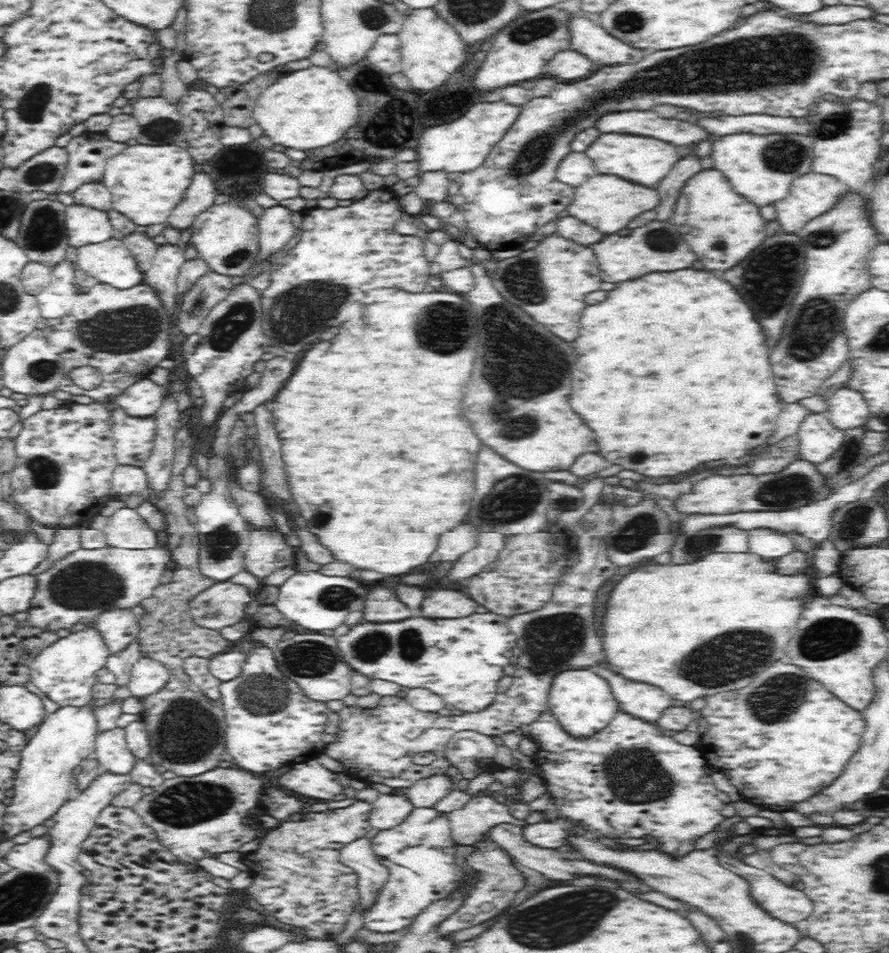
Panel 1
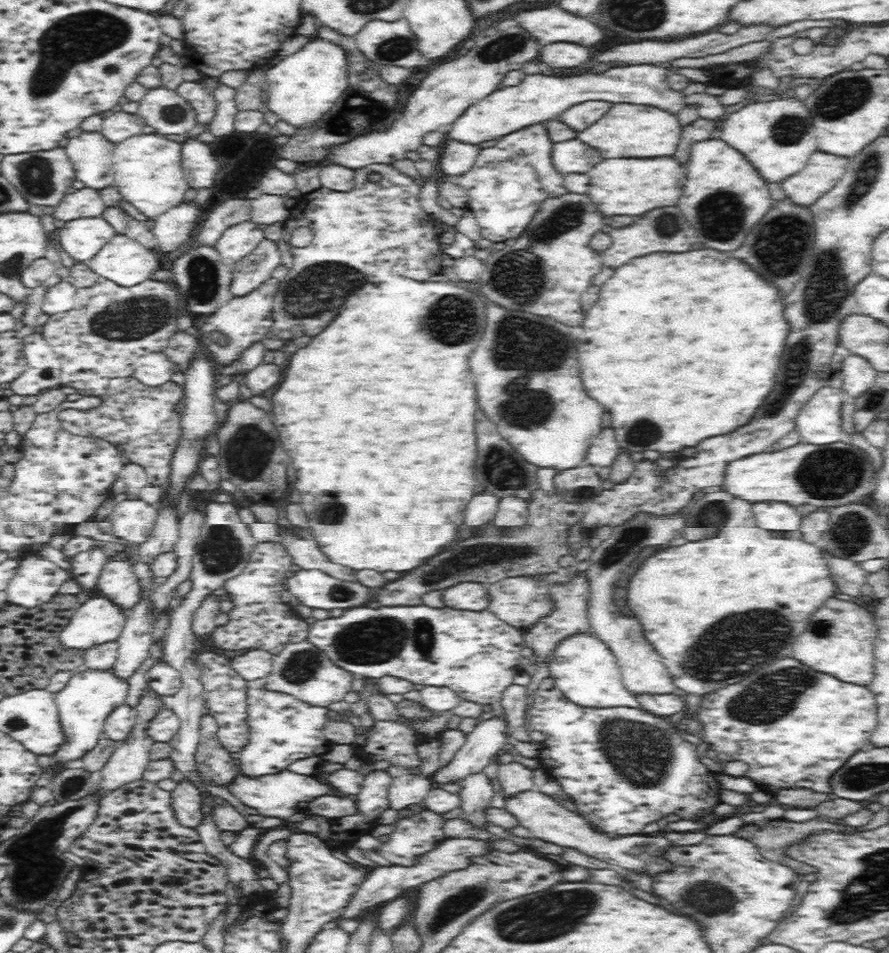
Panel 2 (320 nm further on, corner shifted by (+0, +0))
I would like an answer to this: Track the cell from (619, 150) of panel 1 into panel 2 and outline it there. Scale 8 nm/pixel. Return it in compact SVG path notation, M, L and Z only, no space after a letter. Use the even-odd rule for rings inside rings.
M614 104L604 118L591 124L578 133L578 140L595 148L602 159L663 159L676 154L681 140L683 127L676 116L659 108L634 105Z

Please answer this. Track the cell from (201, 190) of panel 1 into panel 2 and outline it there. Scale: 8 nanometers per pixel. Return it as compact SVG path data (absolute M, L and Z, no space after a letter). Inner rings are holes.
M187 136L182 152L182 170L189 188L208 190L214 186L214 178L218 172L218 162L214 160L210 148L206 144L194 142L194 137Z

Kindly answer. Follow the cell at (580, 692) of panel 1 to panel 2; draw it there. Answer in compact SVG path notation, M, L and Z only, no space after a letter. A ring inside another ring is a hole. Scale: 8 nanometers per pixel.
M591 634L570 636L556 648L549 661L550 678L569 703L582 708L640 708L638 699L622 683L616 660L605 646Z

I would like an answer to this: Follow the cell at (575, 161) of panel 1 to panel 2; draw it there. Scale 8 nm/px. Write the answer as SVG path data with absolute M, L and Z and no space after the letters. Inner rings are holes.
M578 139L553 143L551 159L555 169L563 175L587 173L602 160L595 148Z

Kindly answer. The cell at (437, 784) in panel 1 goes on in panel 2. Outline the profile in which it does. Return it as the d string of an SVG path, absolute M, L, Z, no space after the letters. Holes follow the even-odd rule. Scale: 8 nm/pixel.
M500 718L478 723L466 736L464 746L454 754L454 758L431 774L431 782L436 786L446 786L462 782L470 774L482 772L494 756L507 749L508 730L507 721L500 721Z

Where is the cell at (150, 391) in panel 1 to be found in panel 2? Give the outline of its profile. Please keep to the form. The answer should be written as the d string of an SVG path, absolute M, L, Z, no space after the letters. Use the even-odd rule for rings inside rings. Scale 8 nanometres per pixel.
M152 352L138 360L138 368L134 370L134 378L148 388L158 388L171 382L174 365L163 352Z

